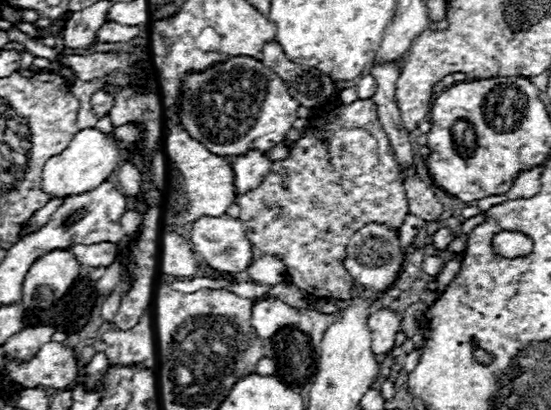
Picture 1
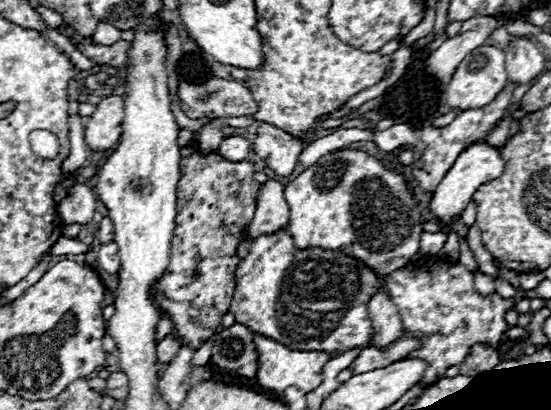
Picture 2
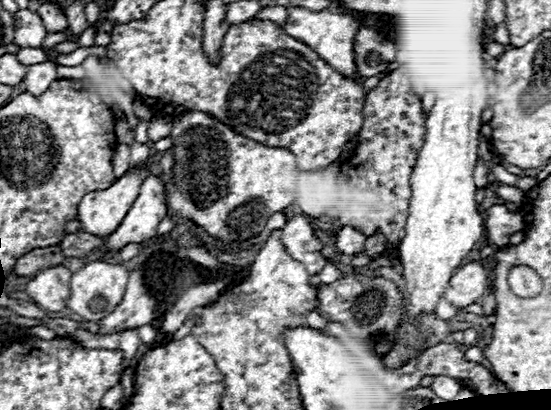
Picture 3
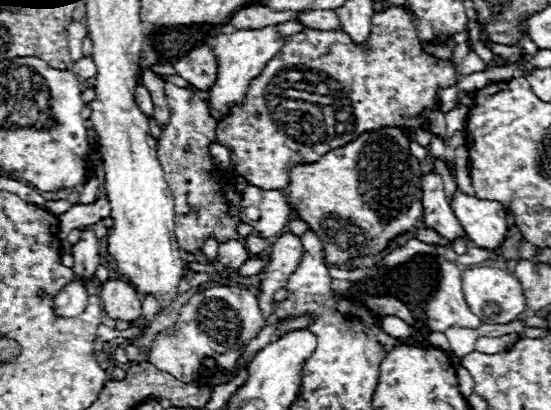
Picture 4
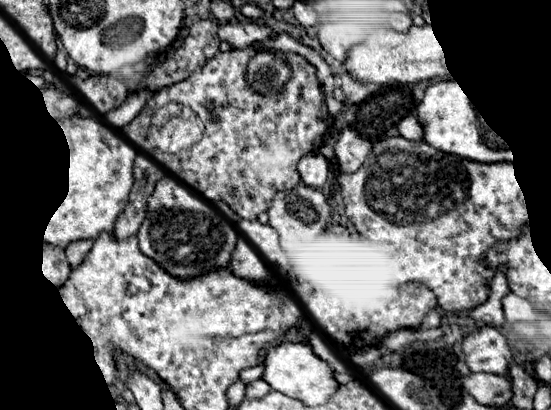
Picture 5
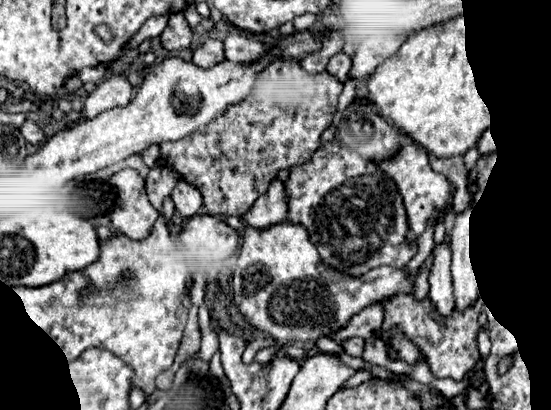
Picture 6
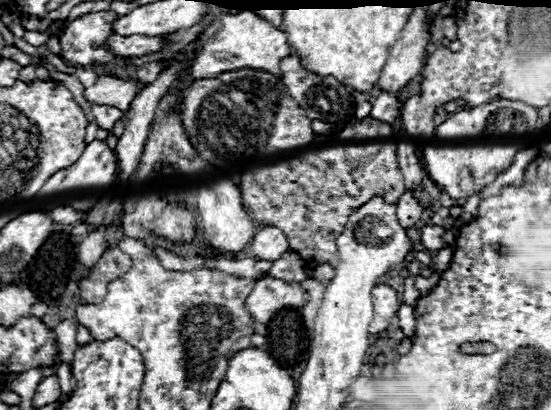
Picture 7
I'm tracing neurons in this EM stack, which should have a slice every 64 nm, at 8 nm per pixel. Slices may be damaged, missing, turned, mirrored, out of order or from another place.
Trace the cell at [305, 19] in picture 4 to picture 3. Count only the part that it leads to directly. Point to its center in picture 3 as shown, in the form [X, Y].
[236, 13]

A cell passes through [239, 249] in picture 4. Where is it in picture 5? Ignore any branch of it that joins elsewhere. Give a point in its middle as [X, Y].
[312, 167]

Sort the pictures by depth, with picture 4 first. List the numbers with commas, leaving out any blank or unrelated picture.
4, 3, 2, 6, 7, 1, 5

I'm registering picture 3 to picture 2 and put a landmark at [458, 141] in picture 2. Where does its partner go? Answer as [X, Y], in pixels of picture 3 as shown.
[121, 230]

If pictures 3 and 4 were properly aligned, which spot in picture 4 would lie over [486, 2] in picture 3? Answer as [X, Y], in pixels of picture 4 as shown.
[88, 25]

